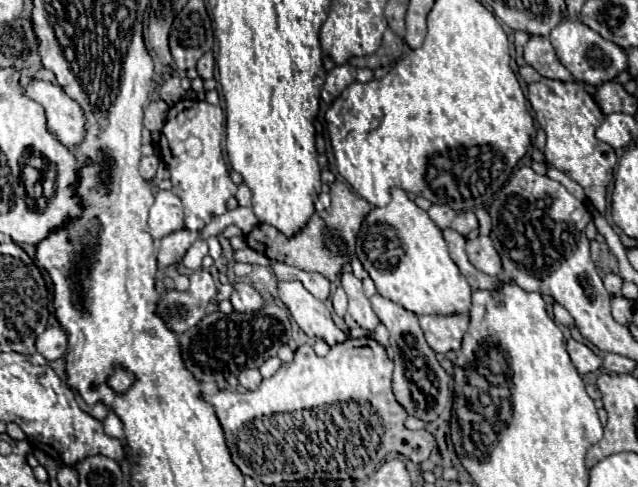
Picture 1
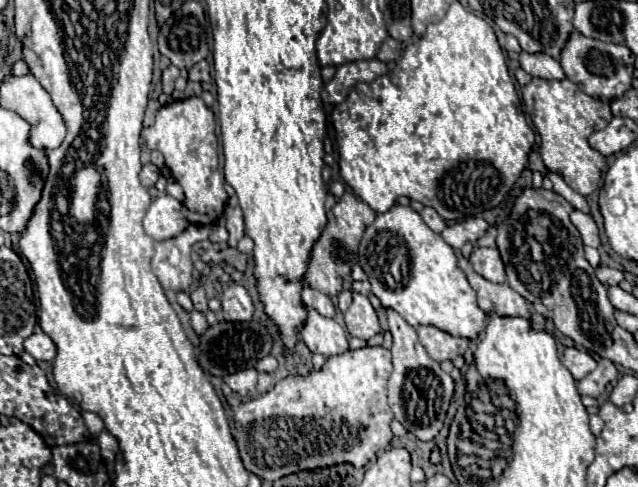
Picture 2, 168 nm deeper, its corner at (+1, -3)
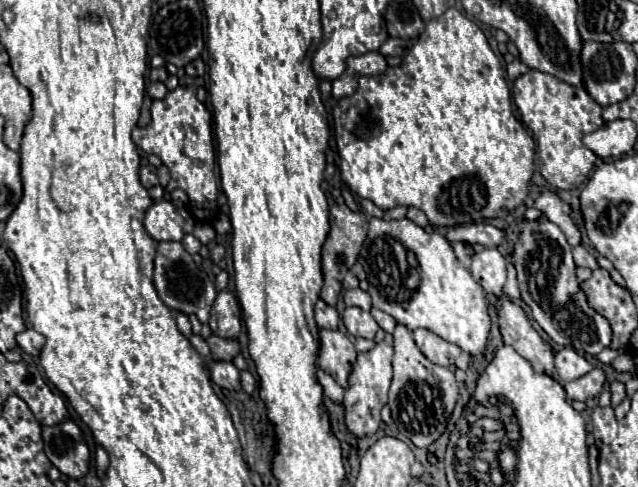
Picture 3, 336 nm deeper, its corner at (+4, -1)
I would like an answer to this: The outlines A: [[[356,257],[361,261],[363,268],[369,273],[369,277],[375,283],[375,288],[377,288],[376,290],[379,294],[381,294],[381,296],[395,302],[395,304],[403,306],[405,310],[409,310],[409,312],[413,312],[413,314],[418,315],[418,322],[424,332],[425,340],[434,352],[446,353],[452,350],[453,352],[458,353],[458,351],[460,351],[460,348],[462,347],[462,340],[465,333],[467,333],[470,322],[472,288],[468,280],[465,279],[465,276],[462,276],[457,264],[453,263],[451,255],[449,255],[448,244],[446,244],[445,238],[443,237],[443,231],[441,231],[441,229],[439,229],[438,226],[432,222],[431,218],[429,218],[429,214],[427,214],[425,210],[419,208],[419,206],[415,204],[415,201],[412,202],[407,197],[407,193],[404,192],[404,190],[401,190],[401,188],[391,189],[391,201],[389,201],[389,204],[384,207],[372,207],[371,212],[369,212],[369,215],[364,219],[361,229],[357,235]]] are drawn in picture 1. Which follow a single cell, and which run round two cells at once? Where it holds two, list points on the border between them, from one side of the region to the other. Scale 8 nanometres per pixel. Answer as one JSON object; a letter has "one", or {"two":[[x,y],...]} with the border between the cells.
{"A":{"two":[[418,315],[434,313],[442,315],[466,313],[469,315]]}}

